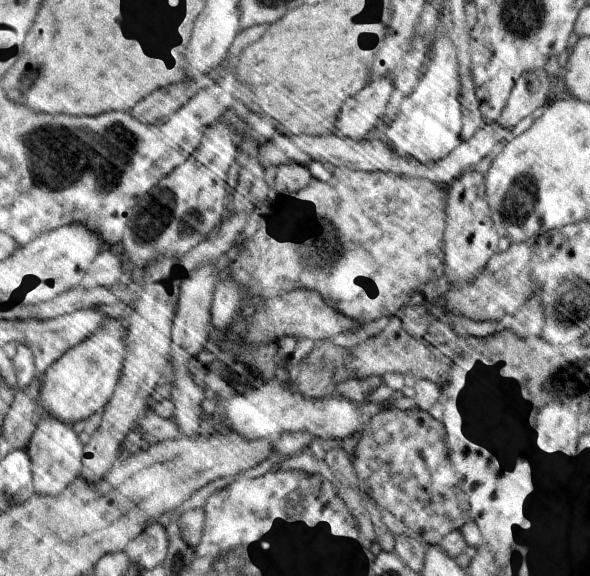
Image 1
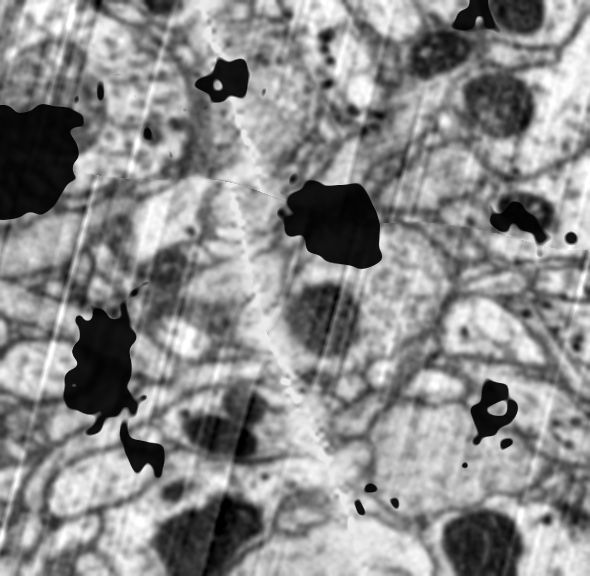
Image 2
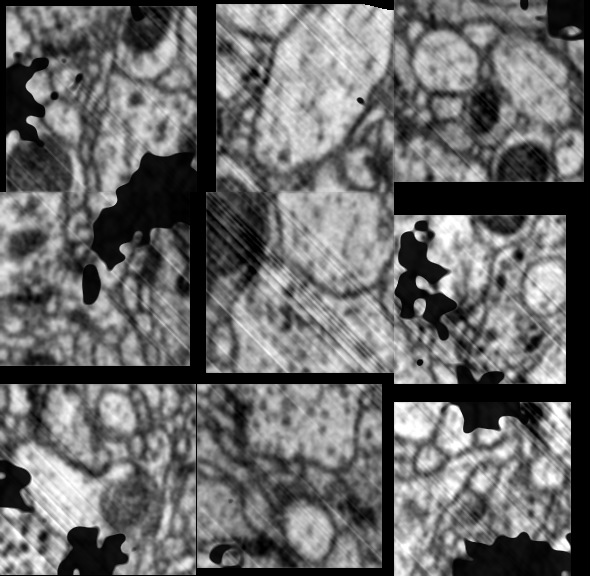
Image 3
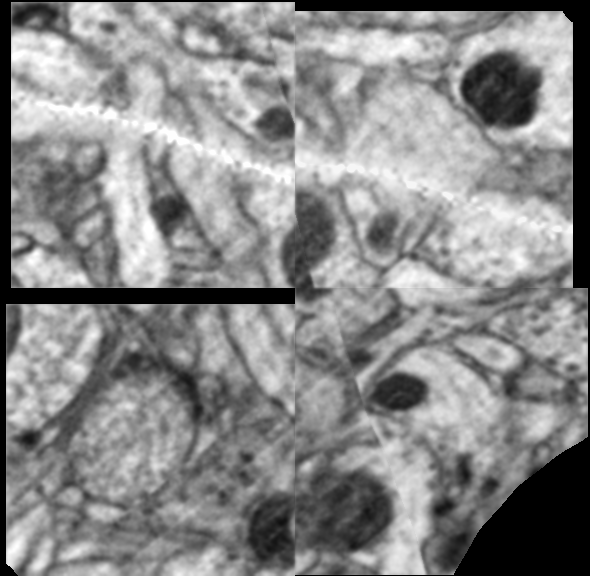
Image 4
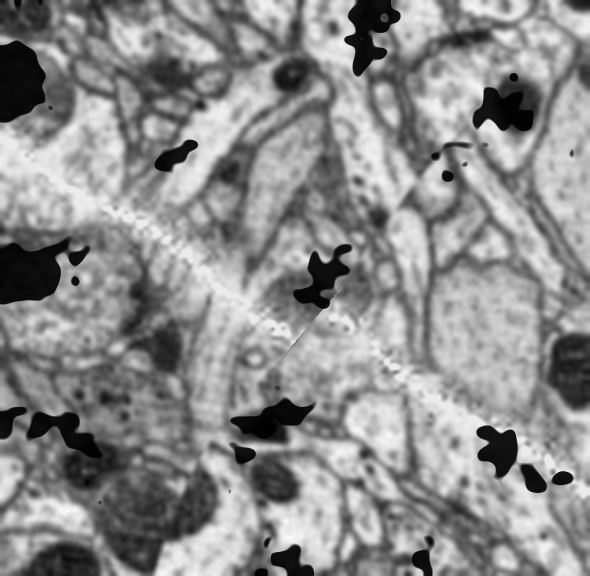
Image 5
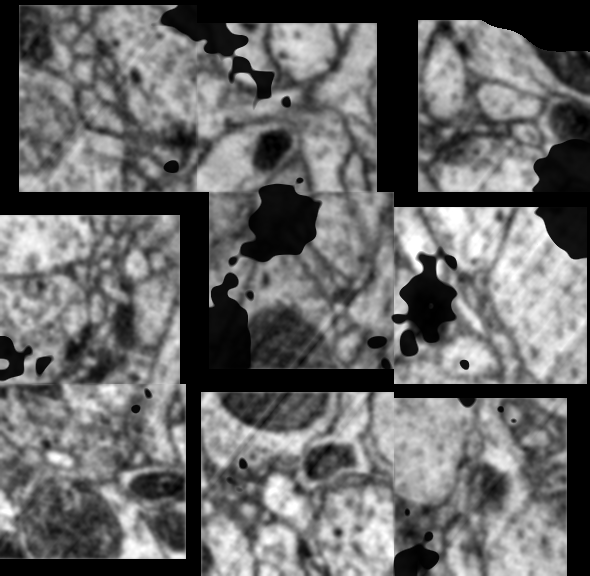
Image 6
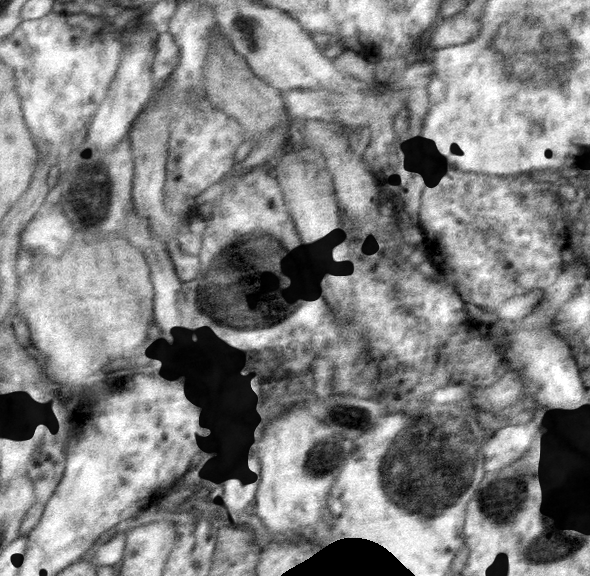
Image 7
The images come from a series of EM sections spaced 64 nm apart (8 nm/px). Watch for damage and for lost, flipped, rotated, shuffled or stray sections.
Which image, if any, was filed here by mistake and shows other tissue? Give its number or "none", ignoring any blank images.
3

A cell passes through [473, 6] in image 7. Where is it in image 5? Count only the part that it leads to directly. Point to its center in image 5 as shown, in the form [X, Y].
[94, 75]

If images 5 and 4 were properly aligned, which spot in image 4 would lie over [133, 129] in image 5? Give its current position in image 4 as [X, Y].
[72, 251]

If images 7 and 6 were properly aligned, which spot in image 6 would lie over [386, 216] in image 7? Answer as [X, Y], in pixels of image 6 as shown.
[122, 323]

